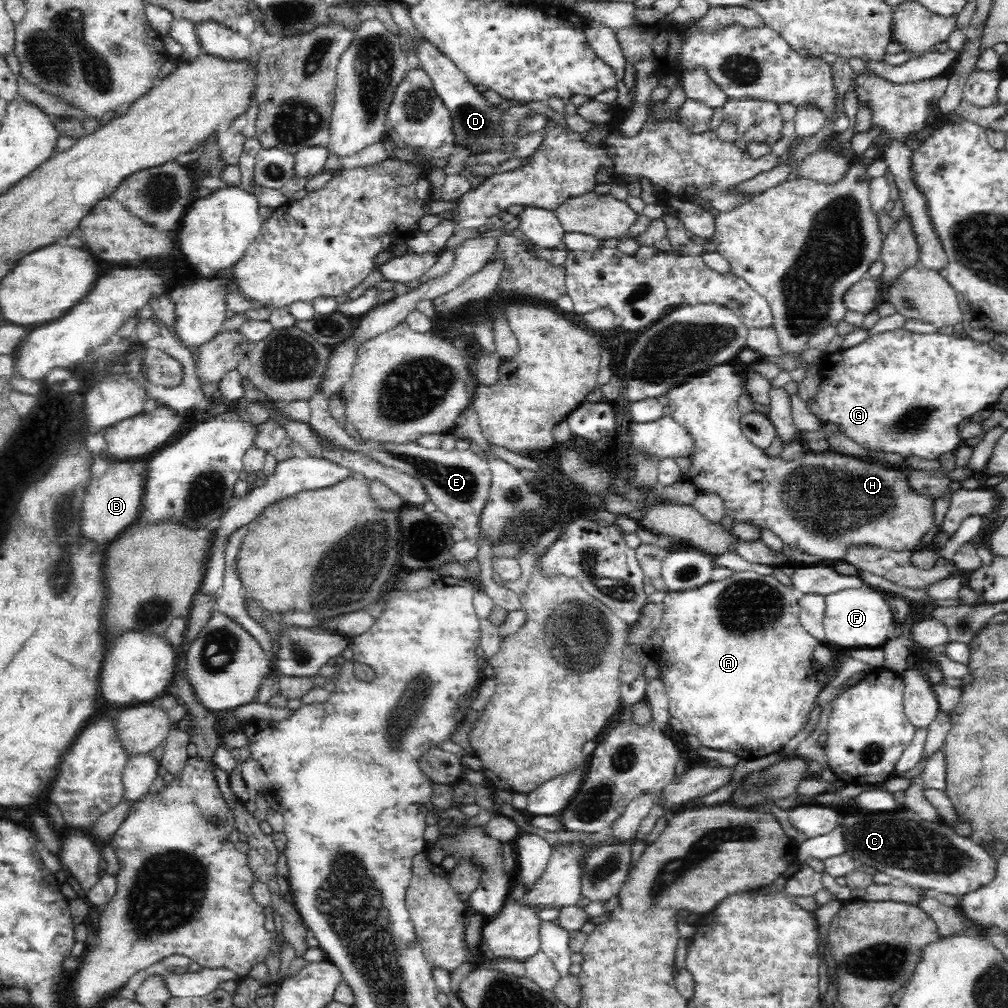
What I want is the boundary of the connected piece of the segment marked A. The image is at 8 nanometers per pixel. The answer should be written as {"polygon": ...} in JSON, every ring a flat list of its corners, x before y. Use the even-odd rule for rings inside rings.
{"polygon":[[754,571,733,572,733,574,720,580,720,582,709,581,702,586,681,590,666,591,663,599,663,613,658,632,662,637,662,646,657,652,656,661,660,667,659,676,664,681,669,698,670,716,678,718,683,724,683,730,690,736,696,736,701,746,714,750,728,751,740,759,754,760,768,756,772,752,784,750,784,746,802,732,802,728,808,722,808,716,817,704,818,694,822,690,817,679,817,672,813,669,813,650,818,642,799,621,799,607,797,598,792,593,792,587,780,584,774,576,760,575]]}

